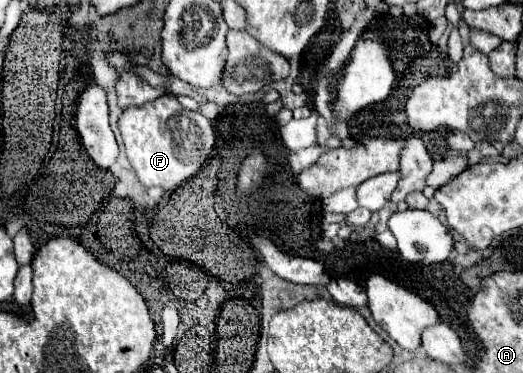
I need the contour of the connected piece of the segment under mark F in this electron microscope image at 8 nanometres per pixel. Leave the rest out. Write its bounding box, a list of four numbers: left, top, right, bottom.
[119,95,217,203]

